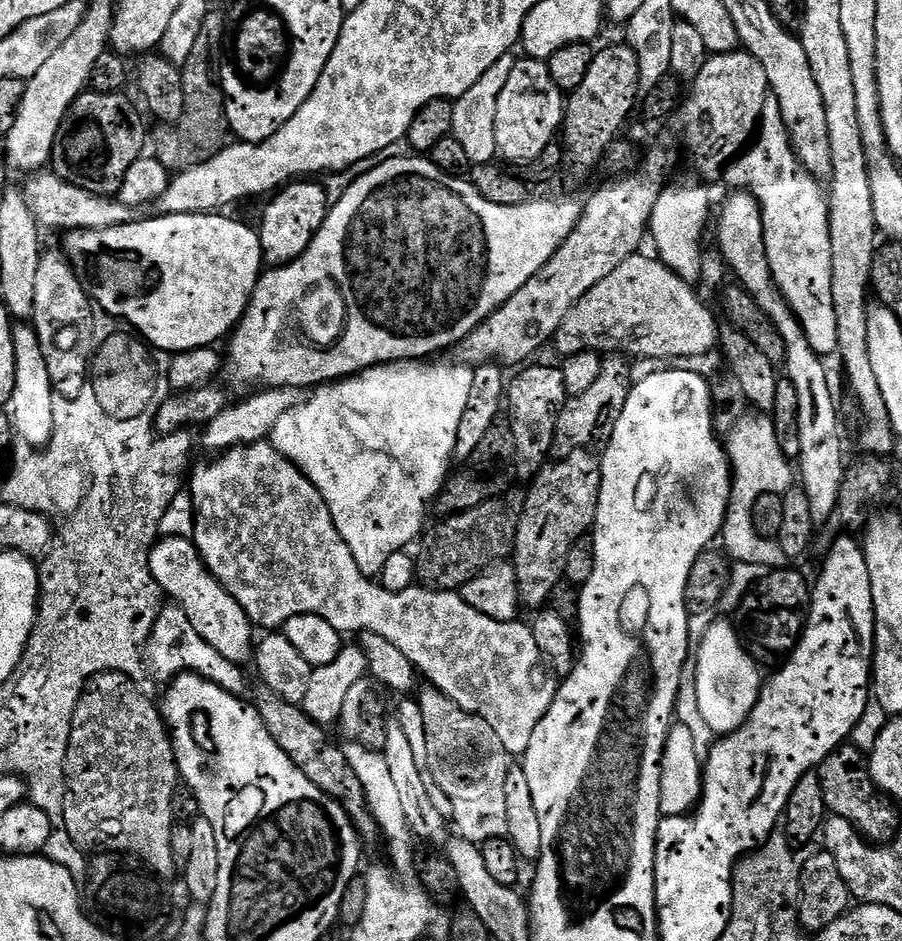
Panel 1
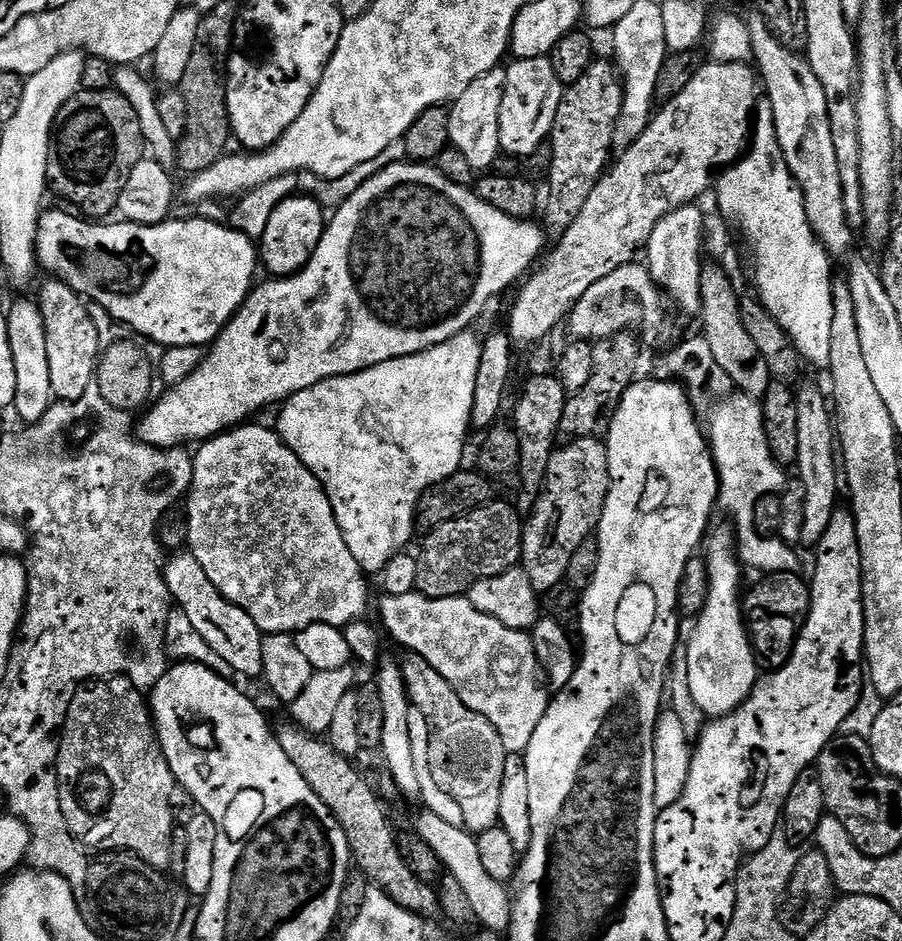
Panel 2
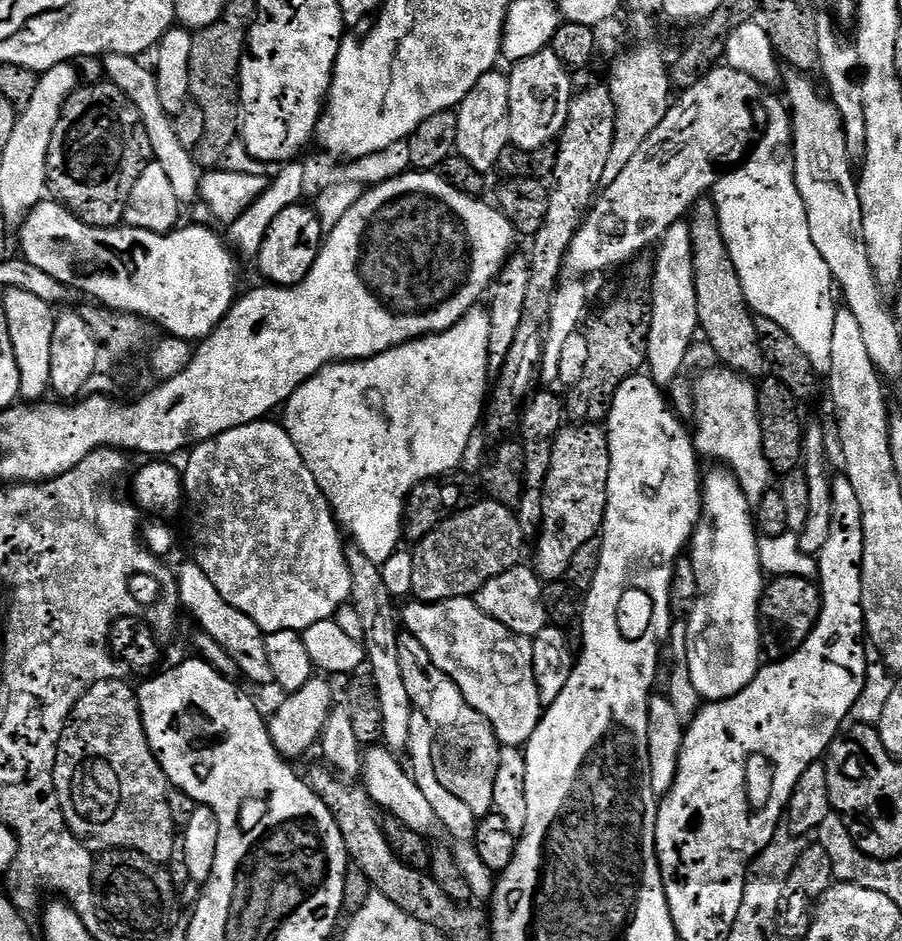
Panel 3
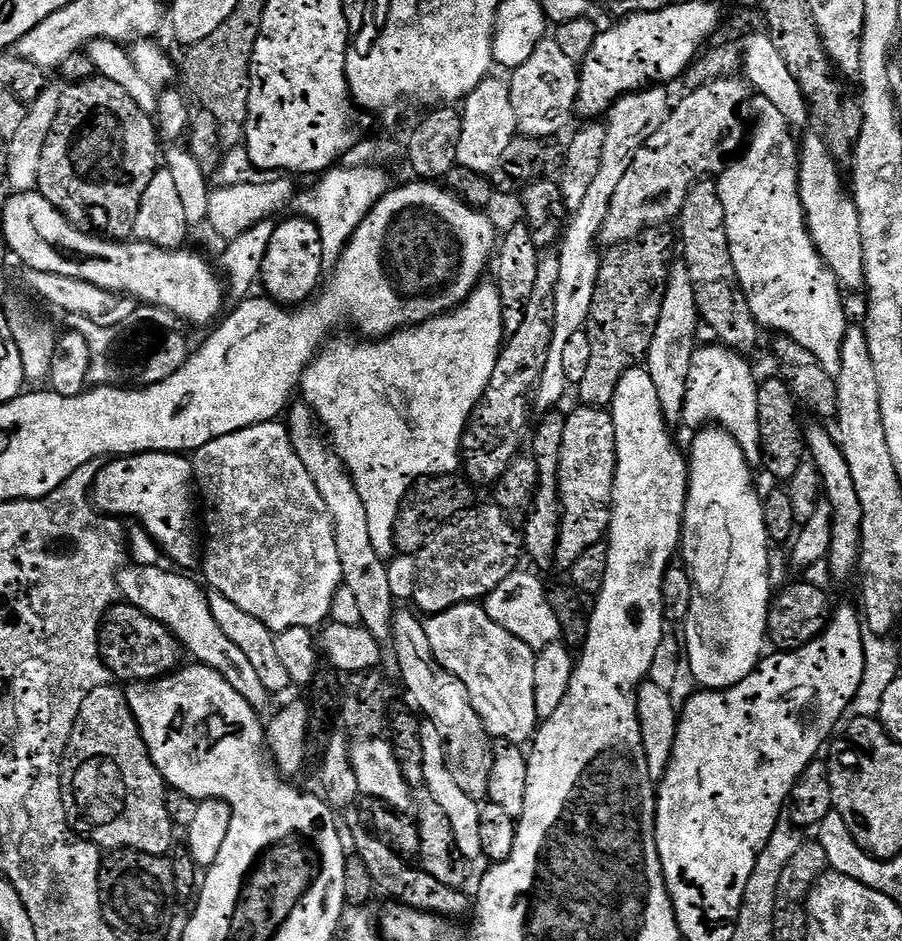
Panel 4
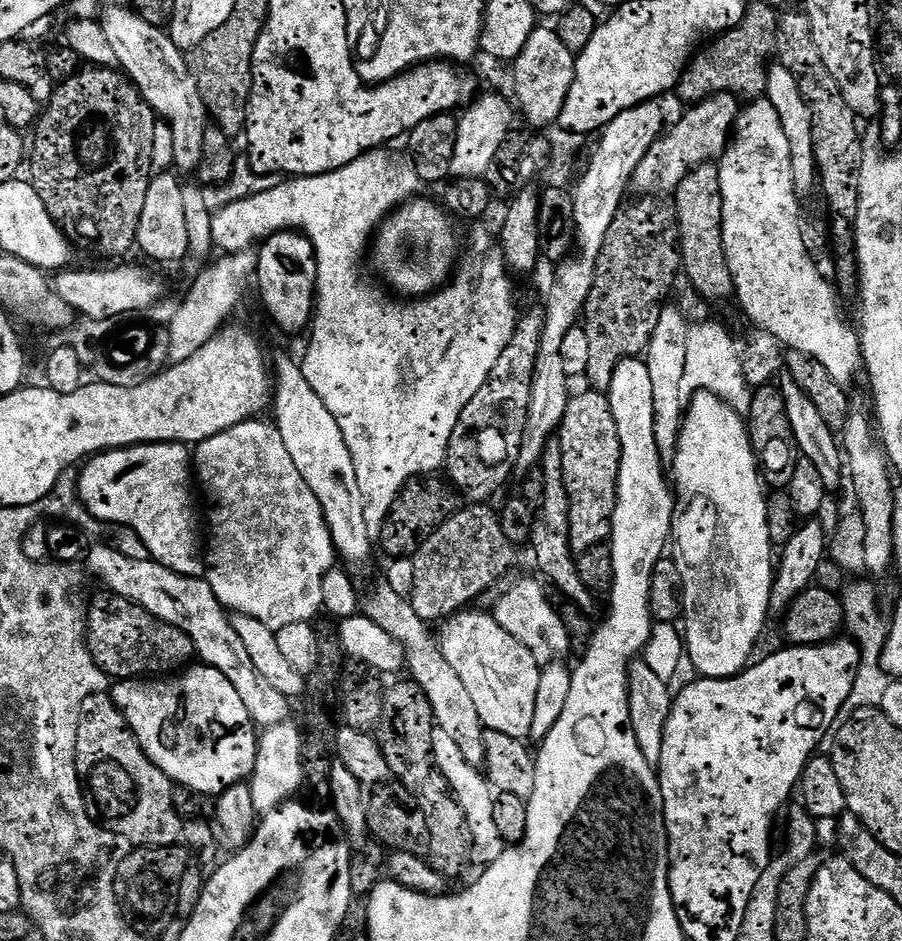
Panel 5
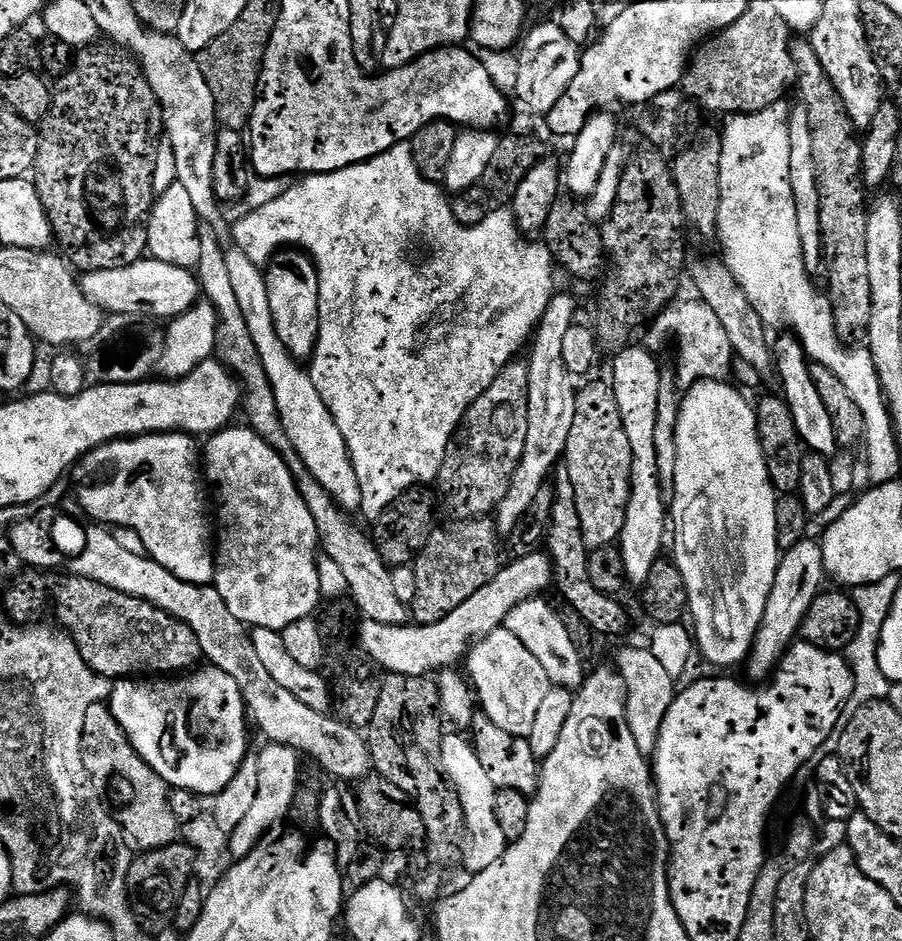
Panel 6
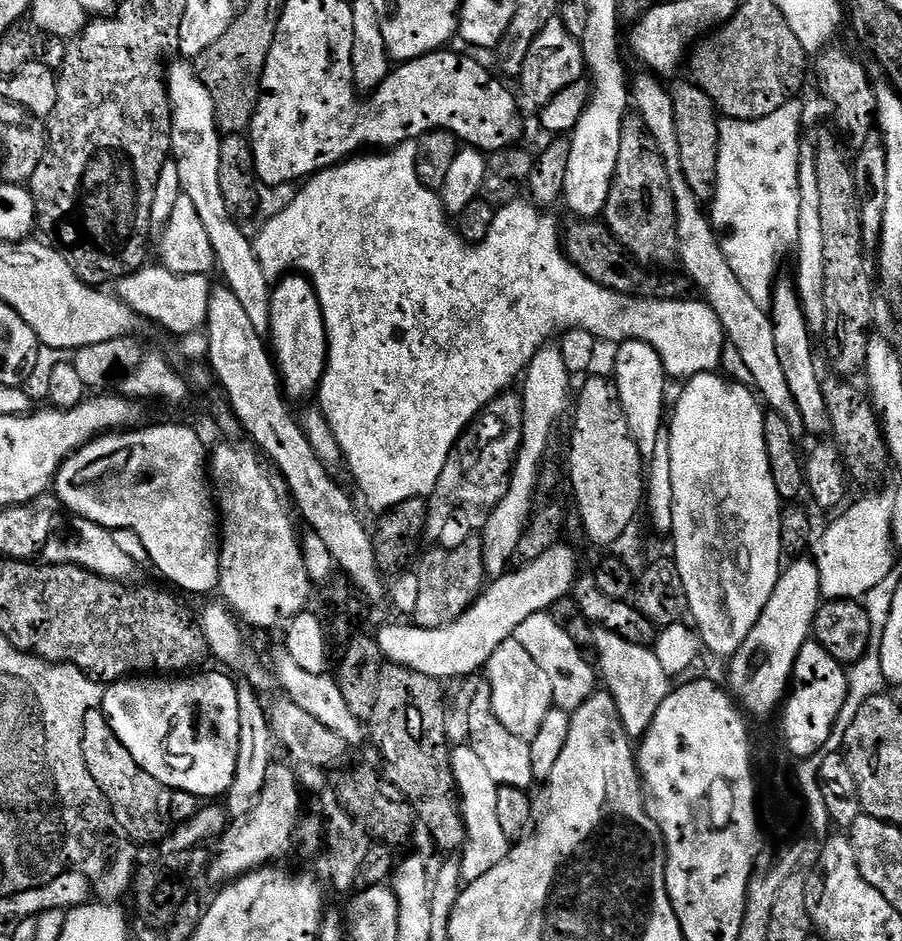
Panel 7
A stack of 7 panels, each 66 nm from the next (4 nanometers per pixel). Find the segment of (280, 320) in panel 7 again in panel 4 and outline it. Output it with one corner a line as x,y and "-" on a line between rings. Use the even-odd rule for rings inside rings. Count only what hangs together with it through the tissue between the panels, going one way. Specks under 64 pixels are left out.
295,219
279,221
276,224
274,234
270,238
270,246
266,246
264,261
260,263
259,283
264,284
265,290
268,291
265,293
271,299
285,306
299,306
305,303
321,287
326,267
322,234
318,226
313,220

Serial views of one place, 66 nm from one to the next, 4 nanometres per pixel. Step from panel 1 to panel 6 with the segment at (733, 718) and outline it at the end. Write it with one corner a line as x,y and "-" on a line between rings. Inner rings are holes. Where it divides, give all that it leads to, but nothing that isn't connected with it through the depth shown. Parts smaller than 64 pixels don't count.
699,380
693,388
687,389
686,395
680,401
678,414
678,466
674,466
674,490
670,493
670,544
676,547
674,562
686,582
688,591
688,611
691,627
694,629
694,644
700,652
716,668
732,668
735,664
743,665
752,650
758,626
762,622
762,614
766,610
766,602
770,598
770,590
774,586
774,574
780,565
782,555
778,546
778,522
774,522
778,493
770,482
770,474
766,470
766,458
762,454
762,442
758,438
758,422
753,401
747,400
745,393
739,387
722,380

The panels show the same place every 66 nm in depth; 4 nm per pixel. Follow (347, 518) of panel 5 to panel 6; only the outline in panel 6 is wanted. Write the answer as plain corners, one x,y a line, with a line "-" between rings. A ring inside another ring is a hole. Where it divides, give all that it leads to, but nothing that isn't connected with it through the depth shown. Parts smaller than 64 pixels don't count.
238,250
225,251
224,257
234,295
238,298
238,306
246,317
246,330
250,330
254,346
258,346
258,358
262,358
266,378
270,378
274,399
278,402
278,414
282,418
282,426
290,438
292,449
318,482
318,486
322,486
322,490
330,494
339,508
349,514
359,513
362,486
358,482
358,474
354,474
346,438
342,438
342,430
338,430
338,422
334,422
326,402
322,402
322,394
318,394
318,386
314,386
311,375
305,369
304,372
300,369
303,368
301,363
286,350
286,346
282,346
282,338
278,338
278,330
274,330
267,275
262,271
261,265
250,262
250,258
246,258
246,254

